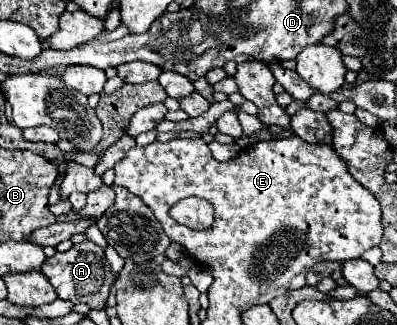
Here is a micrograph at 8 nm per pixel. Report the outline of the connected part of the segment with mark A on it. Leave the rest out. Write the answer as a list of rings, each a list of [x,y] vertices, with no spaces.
[[[89,240],[75,244],[67,252],[57,252],[55,256],[47,258],[41,272],[47,276],[51,286],[57,290],[59,298],[69,300],[73,304],[85,302],[91,308],[103,308],[105,306],[107,296],[109,296],[109,286],[113,284],[113,274],[111,274],[107,260],[105,260],[103,248],[99,248],[97,244],[93,244]]]

